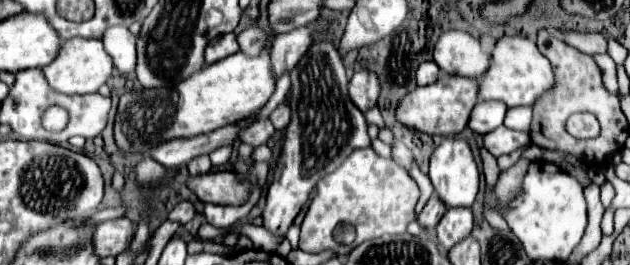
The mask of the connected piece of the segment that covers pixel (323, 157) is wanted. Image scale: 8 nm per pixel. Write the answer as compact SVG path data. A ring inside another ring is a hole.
M313 44L313 50L305 54L305 60L293 68L291 84L291 122L287 126L281 160L275 168L275 178L269 186L267 202L261 212L263 228L279 238L285 238L289 226L293 224L301 206L307 202L309 192L317 180L339 168L345 156L349 156L349 152L355 148L371 146L363 112L347 96L345 68L333 44Z

